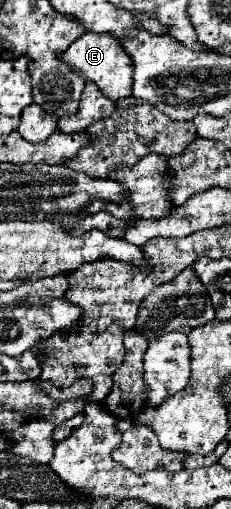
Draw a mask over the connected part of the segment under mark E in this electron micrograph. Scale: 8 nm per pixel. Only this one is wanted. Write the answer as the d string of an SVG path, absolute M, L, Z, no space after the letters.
M83 33L75 43L71 43L71 47L61 55L63 61L67 61L69 65L73 65L73 69L77 69L85 81L93 81L97 83L97 87L103 91L105 97L109 97L111 101L119 101L125 97L131 97L131 87L133 87L133 61L131 57L125 53L121 39L111 35L111 33Z

